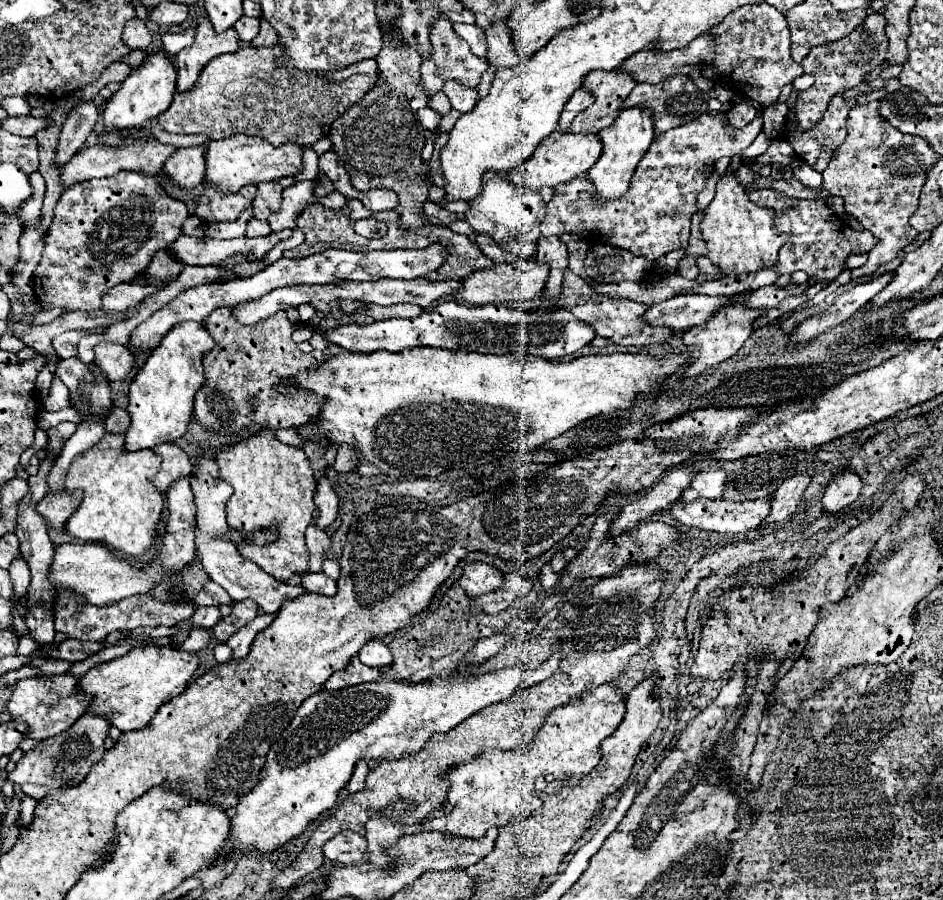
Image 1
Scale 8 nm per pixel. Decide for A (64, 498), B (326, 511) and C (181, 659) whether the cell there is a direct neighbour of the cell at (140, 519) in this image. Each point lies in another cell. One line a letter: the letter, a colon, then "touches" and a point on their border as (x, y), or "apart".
A: touches (77, 507)
B: apart
C: apart

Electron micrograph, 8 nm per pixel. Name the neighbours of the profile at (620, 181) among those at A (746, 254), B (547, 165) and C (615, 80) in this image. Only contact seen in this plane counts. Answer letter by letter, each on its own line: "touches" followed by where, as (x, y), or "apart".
A: apart
B: touches (599, 155)
C: touches (611, 123)

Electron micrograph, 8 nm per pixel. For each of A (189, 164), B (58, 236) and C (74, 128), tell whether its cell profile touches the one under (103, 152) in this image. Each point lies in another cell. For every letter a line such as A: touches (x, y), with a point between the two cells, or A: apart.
A: touches (170, 157)
B: touches (113, 175)
C: touches (72, 156)

